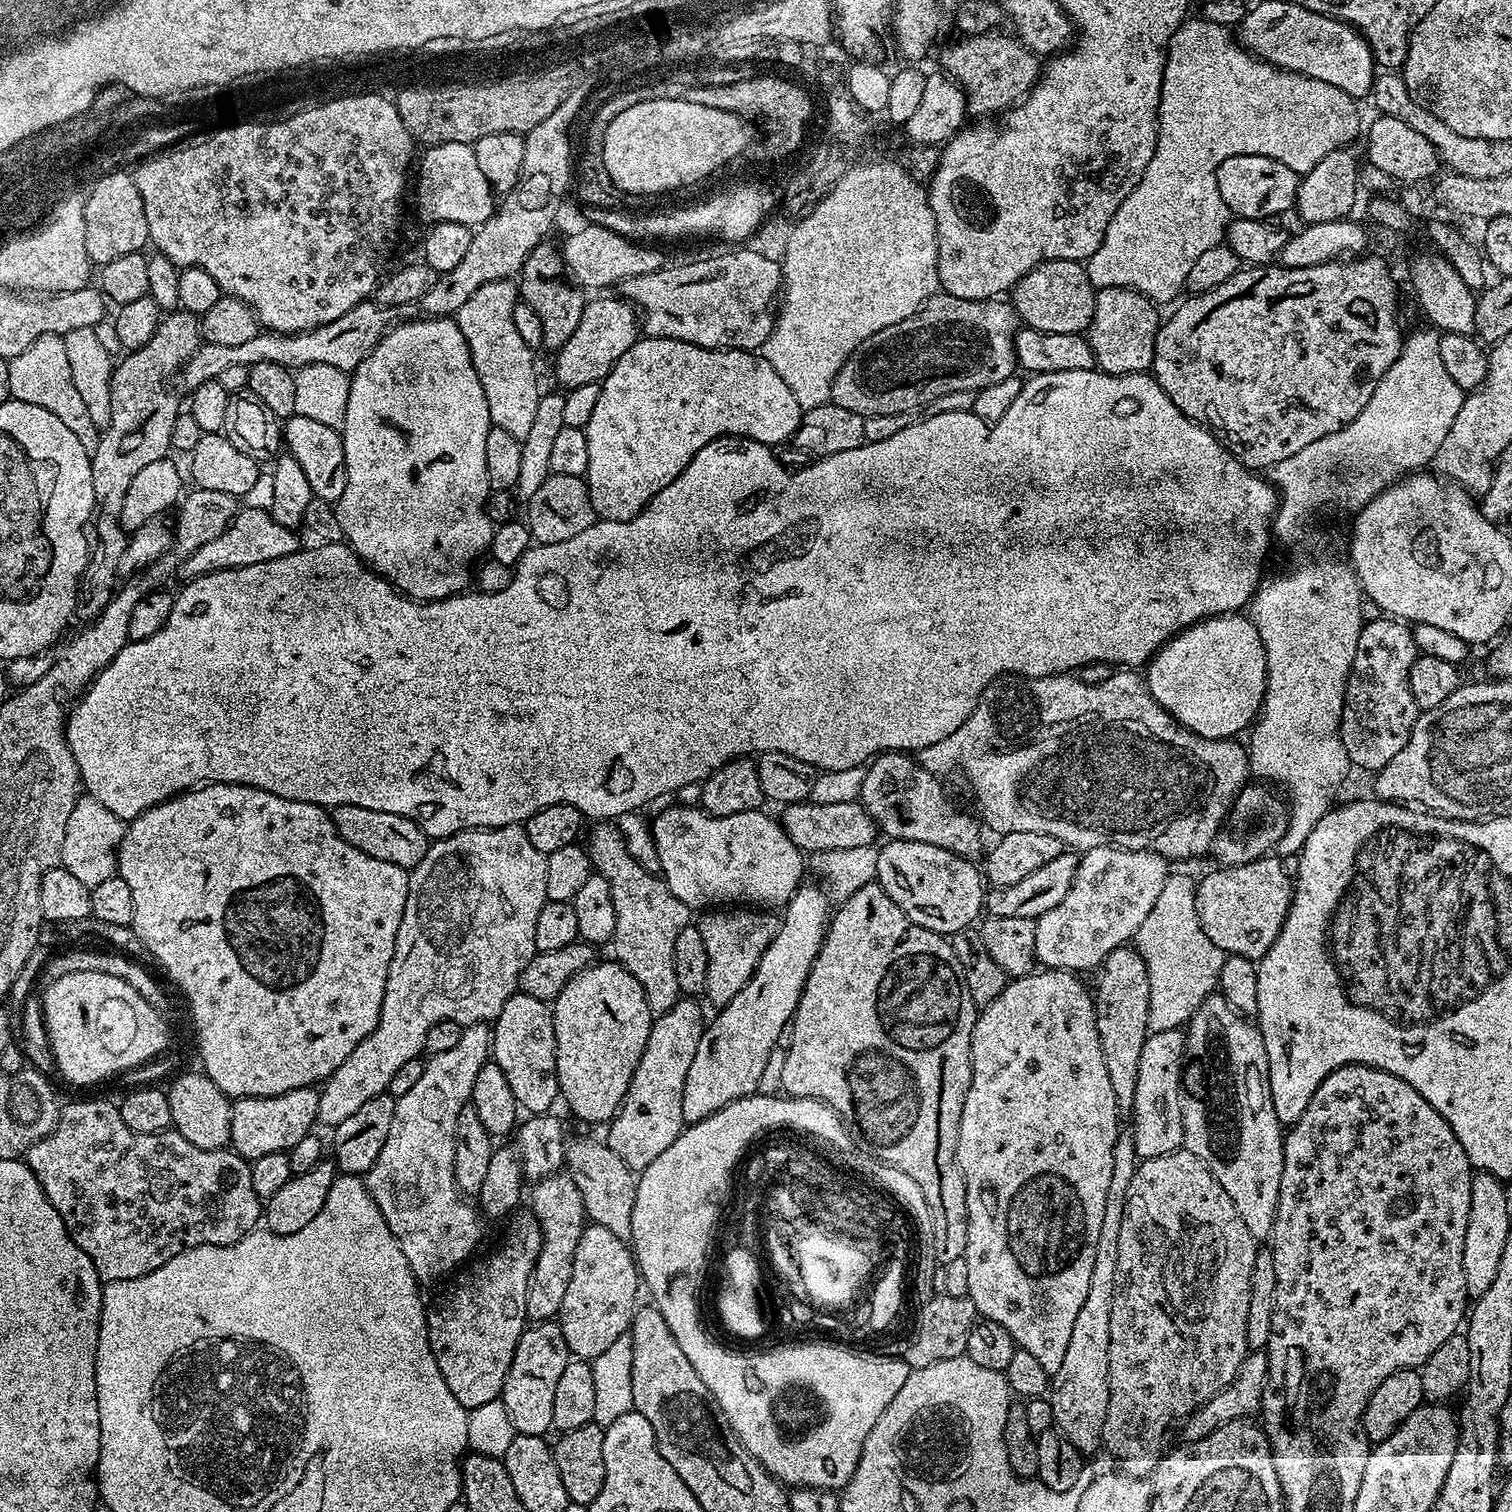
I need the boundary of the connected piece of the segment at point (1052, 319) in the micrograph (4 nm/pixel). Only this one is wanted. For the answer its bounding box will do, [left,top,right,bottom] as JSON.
[1010,260,1097,334]

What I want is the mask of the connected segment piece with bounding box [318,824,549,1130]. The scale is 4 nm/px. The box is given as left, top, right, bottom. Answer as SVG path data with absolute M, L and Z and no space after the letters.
M507 824L501 828L481 828L467 832L456 832L452 836L443 836L441 840L432 840L426 850L426 858L418 862L418 866L411 869L408 877L408 893L406 894L406 910L402 910L402 926L398 926L398 938L394 946L394 958L390 958L390 970L386 978L386 994L382 998L382 1010L378 1018L378 1024L374 1030L358 1046L334 1074L323 1081L319 1089L320 1101L318 1102L318 1120L321 1125L325 1124L328 1130L337 1128L350 1114L358 1111L364 1103L370 1102L370 1098L383 1096L390 1086L390 1078L401 1068L405 1062L417 1059L424 1052L426 1042L426 1030L435 1026L438 1022L458 1022L465 1026L469 1024L488 1024L502 1014L502 1006L517 992L520 986L520 975L522 970L537 954L536 943L534 942L534 922L538 922L538 914L542 914L542 906L549 901L546 894L546 862L547 855L539 852L526 838L526 830L519 824Z

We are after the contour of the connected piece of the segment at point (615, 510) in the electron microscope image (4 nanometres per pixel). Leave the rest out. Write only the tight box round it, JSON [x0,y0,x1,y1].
[584,336,802,520]

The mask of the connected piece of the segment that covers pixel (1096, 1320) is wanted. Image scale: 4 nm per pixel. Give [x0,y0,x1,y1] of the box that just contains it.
[1050,1130,1138,1454]

